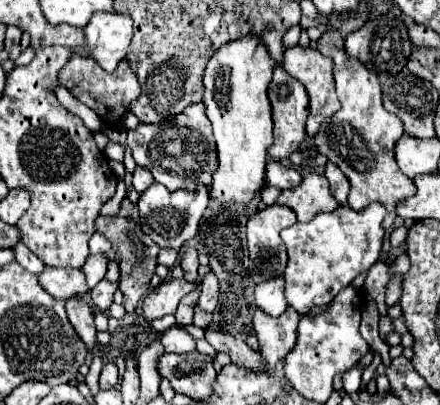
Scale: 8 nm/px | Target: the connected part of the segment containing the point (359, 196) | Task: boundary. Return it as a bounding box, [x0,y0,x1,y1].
[302,29,416,229]

